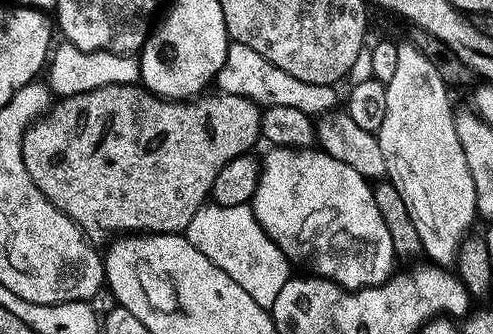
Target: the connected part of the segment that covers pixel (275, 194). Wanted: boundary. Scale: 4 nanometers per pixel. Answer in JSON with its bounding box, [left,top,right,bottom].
[250,147,397,289]

